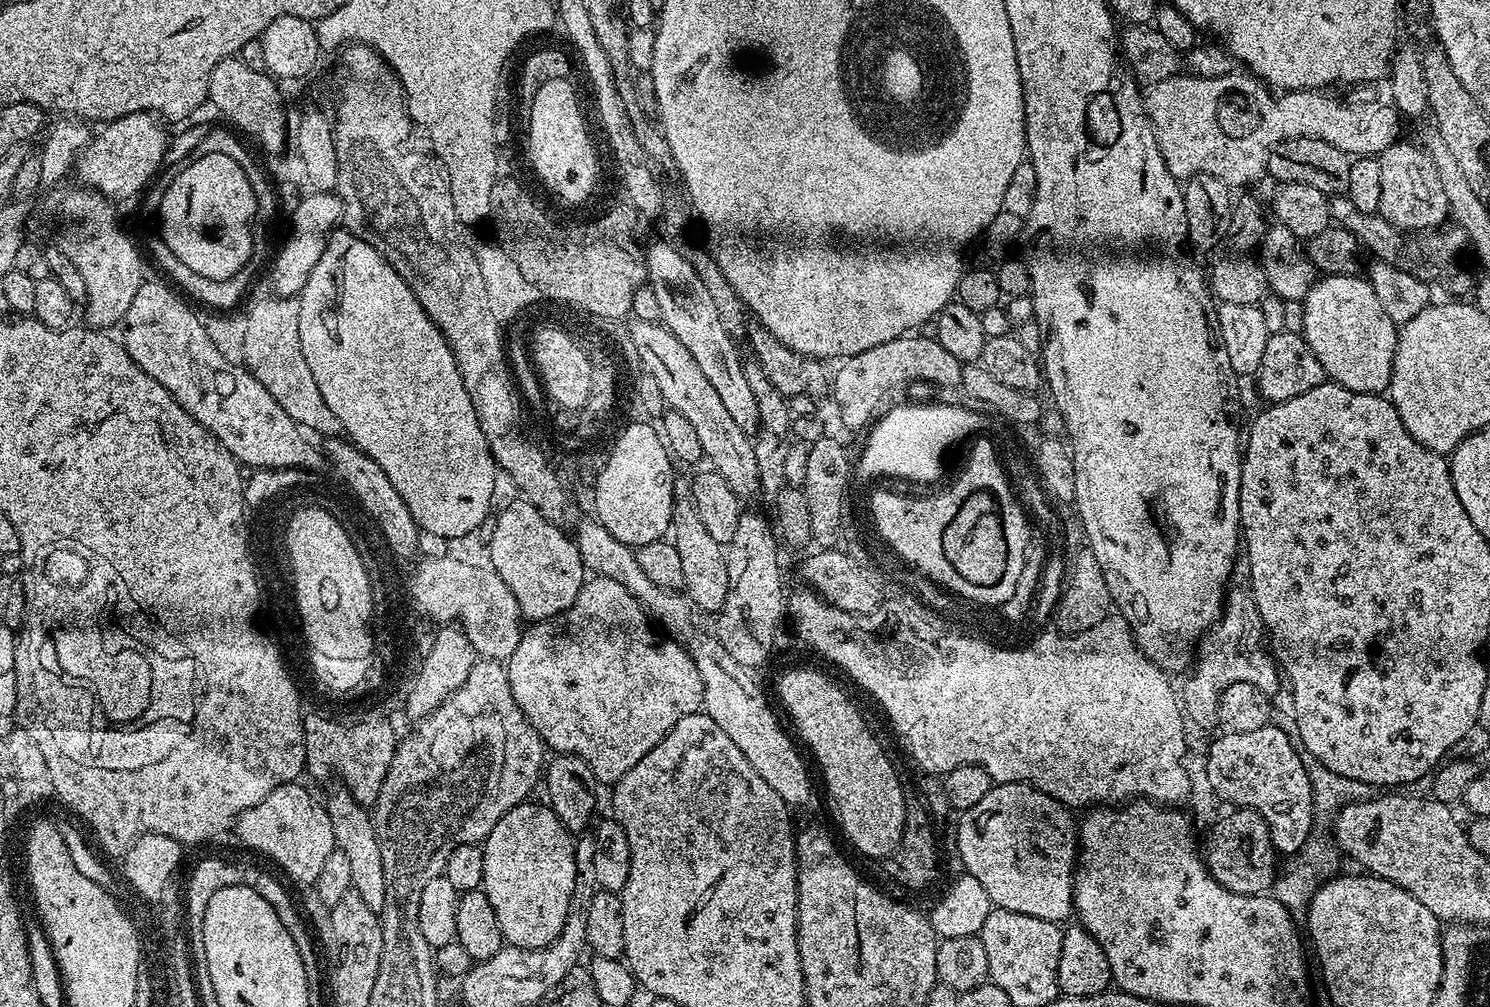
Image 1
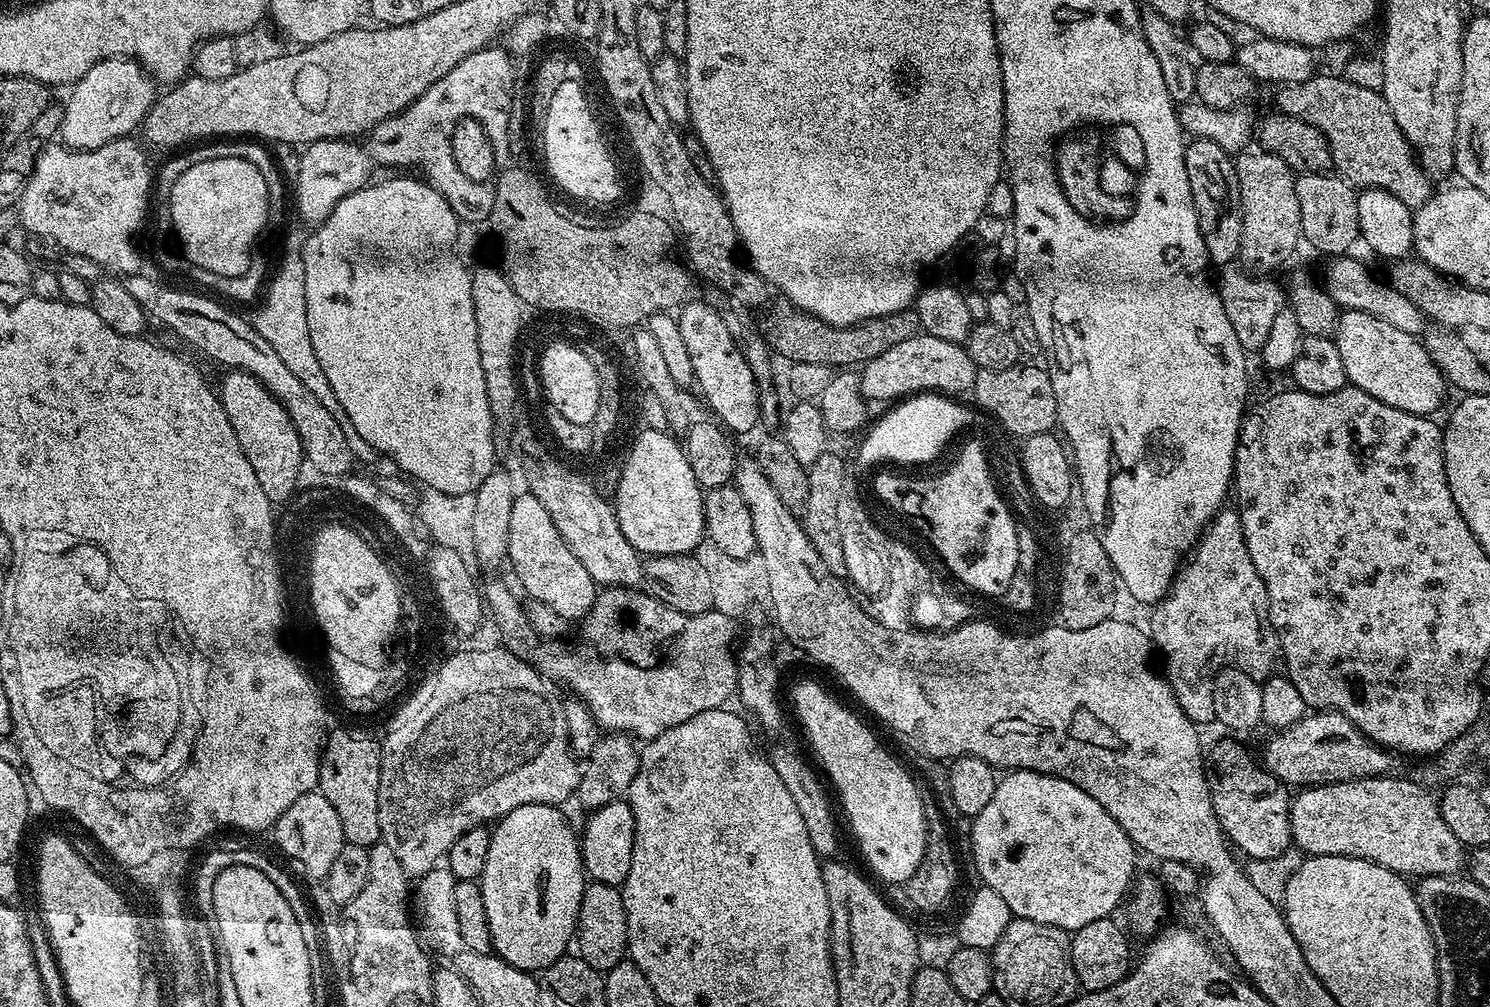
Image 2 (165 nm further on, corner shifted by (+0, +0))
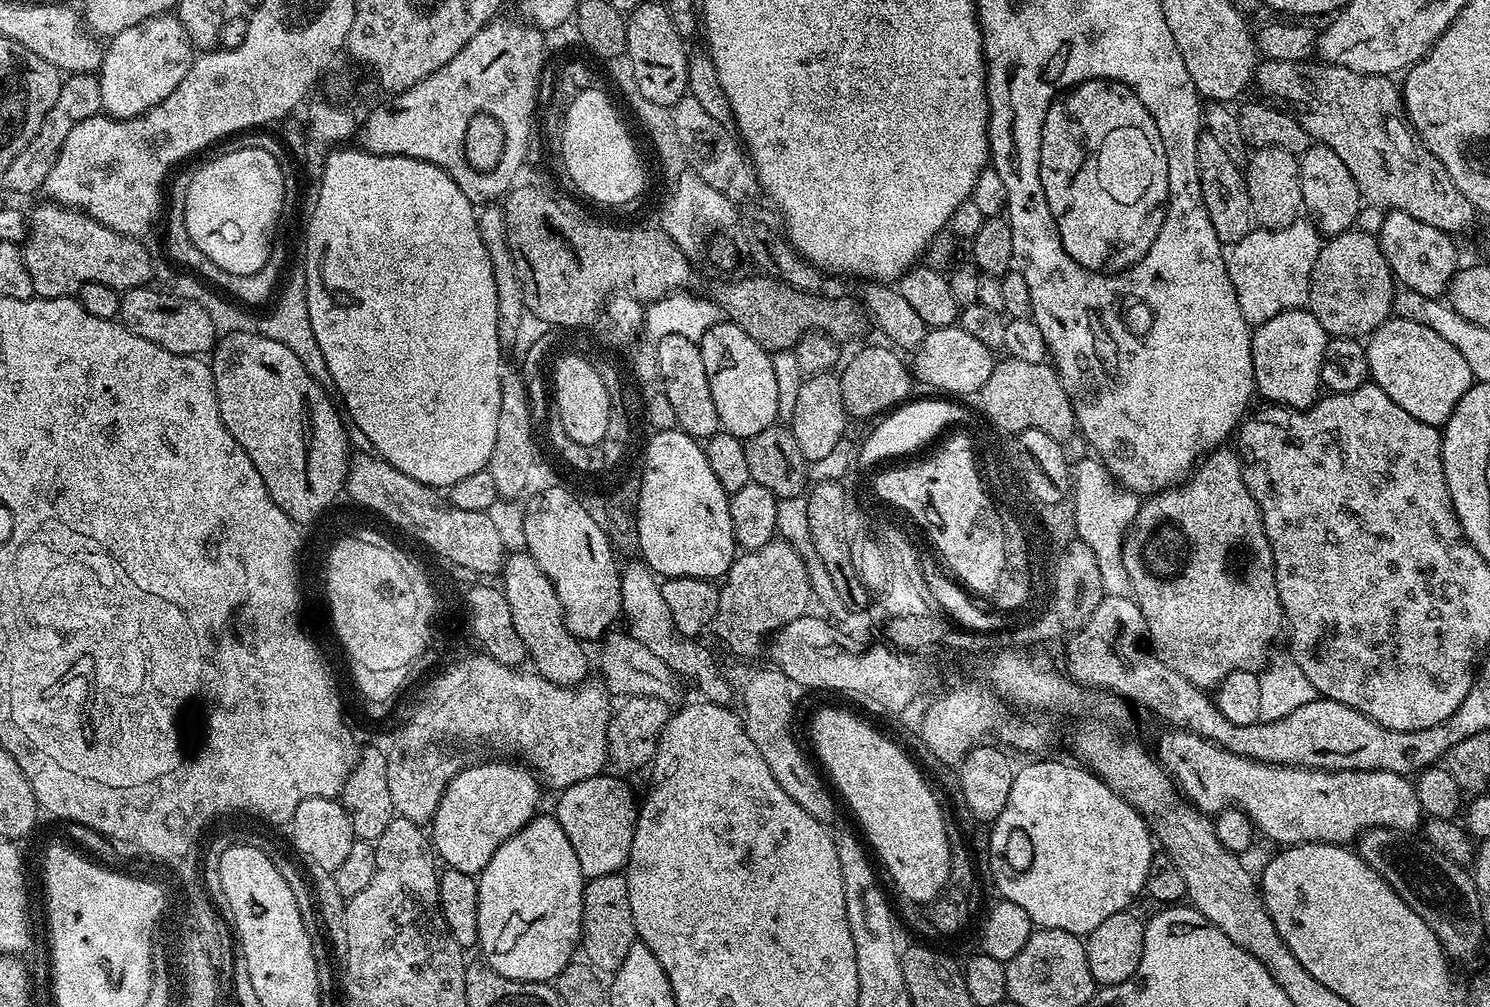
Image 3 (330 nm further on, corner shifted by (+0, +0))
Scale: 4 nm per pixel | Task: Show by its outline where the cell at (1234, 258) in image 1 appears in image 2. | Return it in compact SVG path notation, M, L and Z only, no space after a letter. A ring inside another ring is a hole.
M1263 150L1255 151L1245 151L1240 154L1245 156L1237 155L1234 160L1242 222L1238 260L1249 273L1272 274L1272 271L1282 267L1291 258L1292 251L1302 244L1302 214L1298 210L1296 176L1292 169L1274 154Z

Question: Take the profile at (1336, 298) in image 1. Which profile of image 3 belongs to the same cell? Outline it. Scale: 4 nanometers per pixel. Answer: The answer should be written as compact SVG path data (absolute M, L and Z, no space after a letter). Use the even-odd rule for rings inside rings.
M1389 318L1367 337L1366 347L1371 383L1386 390L1386 394L1390 394L1406 414L1418 418L1418 422L1447 424L1458 402L1473 386L1466 358L1462 358L1446 338L1434 334L1430 326L1422 326L1422 322Z

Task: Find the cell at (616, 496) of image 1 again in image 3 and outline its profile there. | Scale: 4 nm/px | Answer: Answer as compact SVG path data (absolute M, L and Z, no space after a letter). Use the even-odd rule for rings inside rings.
M676 428L650 438L648 476L644 476L644 500L640 500L640 518L637 521L638 552L644 564L660 578L692 576L716 582L727 576L738 555L734 526L730 522L729 495L722 482L714 478L714 470L710 470L710 462L706 462L701 441Z

